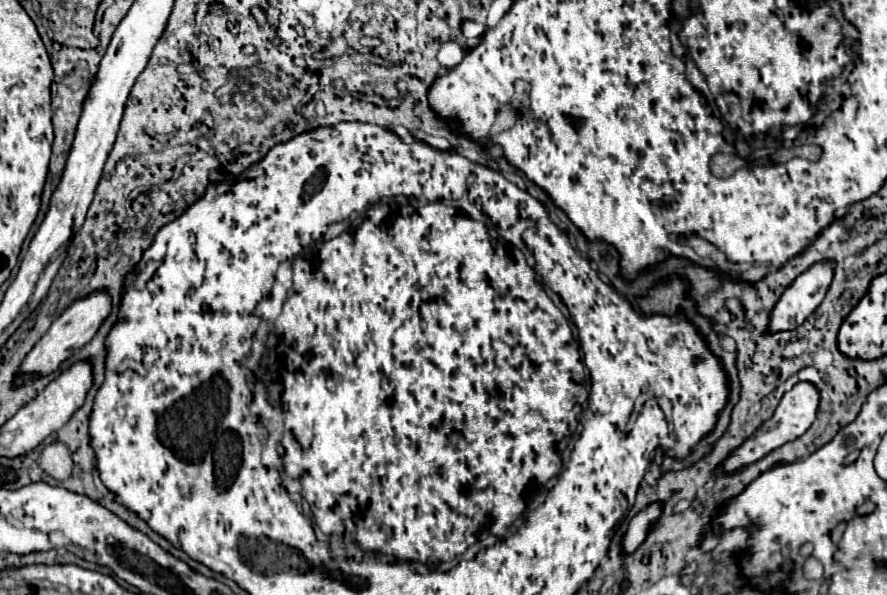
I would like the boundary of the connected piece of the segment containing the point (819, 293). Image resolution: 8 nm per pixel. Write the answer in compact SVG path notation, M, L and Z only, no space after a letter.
M815 263L811 269L801 273L773 307L769 333L799 327L823 301L831 277L833 277L831 263Z

